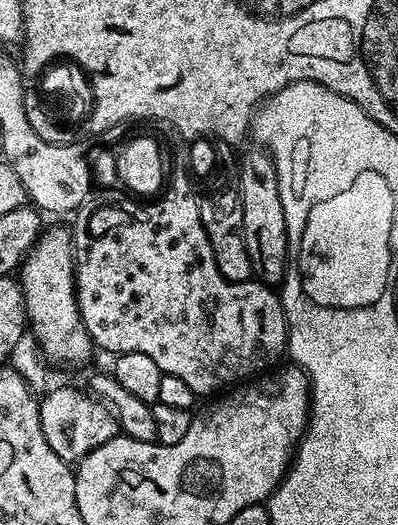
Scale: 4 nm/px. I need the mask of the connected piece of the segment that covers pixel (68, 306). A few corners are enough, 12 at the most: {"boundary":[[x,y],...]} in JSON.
{"boundary":[[67,226],[43,232],[18,268],[24,314],[49,364],[94,344],[76,300]]}

